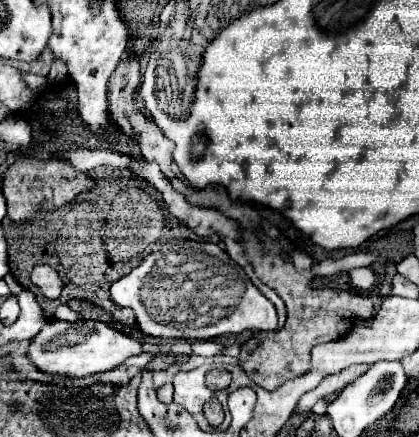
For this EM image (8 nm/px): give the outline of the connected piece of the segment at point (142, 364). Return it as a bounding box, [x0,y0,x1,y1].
[112,352,154,370]

